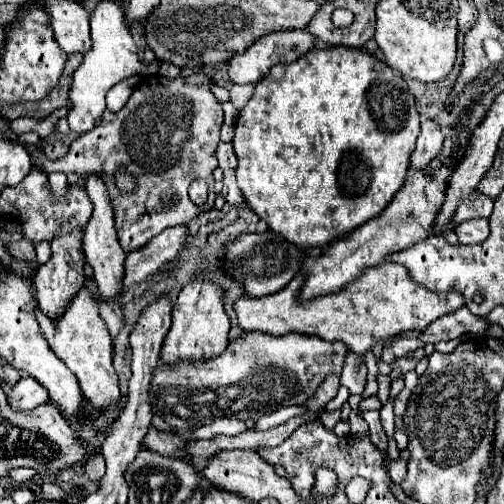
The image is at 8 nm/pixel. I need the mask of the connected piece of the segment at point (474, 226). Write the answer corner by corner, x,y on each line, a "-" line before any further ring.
468,219
466,223
458,223
458,227
454,227
454,233
462,245
482,243
490,235
488,219

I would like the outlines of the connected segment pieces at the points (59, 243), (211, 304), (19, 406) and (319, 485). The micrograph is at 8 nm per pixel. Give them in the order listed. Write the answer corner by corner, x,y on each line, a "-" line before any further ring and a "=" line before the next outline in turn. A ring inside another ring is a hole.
74,229
70,235
66,237
58,237
50,243
52,247
52,259
44,265
38,267
36,275
34,275
34,289
36,289
36,301
38,307
44,315
48,315
52,319
52,323
56,323
64,311
68,309
72,297
82,289
84,283
84,251
82,251
82,231
=
204,277
186,285
172,309
172,327
164,339
160,361
166,365
174,365
178,361
206,361
222,355
228,347
228,329
230,319
222,305
222,289
=
22,375
8,393
8,403
14,411
30,411
46,401
50,401
48,391
42,389
34,379
30,379
30,375
=
318,469
314,495
328,495
330,497
332,491
336,491
336,475
330,469

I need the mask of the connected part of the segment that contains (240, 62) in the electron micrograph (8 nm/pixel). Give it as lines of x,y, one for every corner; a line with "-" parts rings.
280,31
262,37
244,53
238,53
228,63
232,83
258,83
276,63
292,63
314,47
314,37
304,31

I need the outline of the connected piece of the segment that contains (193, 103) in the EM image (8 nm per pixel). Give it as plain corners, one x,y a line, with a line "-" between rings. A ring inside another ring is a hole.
160,75
144,77
140,81
140,85
136,87
136,91
132,93
132,97
128,99
126,107
120,109
118,113
104,111
102,125
80,135
70,145
70,151
68,151
66,157
50,161
34,145
28,145
26,149
32,157
34,167
40,167
46,173
62,171
66,175
76,173
76,175
82,175
82,177
86,177
86,175
102,177
106,187
108,187
108,197
110,197
112,209
114,209
114,225
116,225
116,231
118,231
120,245
126,253
136,251
136,249
144,247
152,237
162,233
164,229
180,225
180,223
188,223
200,211
204,211
204,207
194,205
188,197
188,187
194,179
206,179
208,181
210,201
206,203
206,209
210,209
214,205
212,171
218,167
216,147
218,147
218,141
220,141
220,127
224,123
224,113
222,113
220,103
216,101
216,97
210,93
210,85
212,85
212,79
206,77
206,75
190,75
188,79
178,77
178,79
172,79
172,81
166,79
166,77
160,77
-
118,165
124,165
138,179
138,187
128,195
124,195
116,189
112,173
118,169

